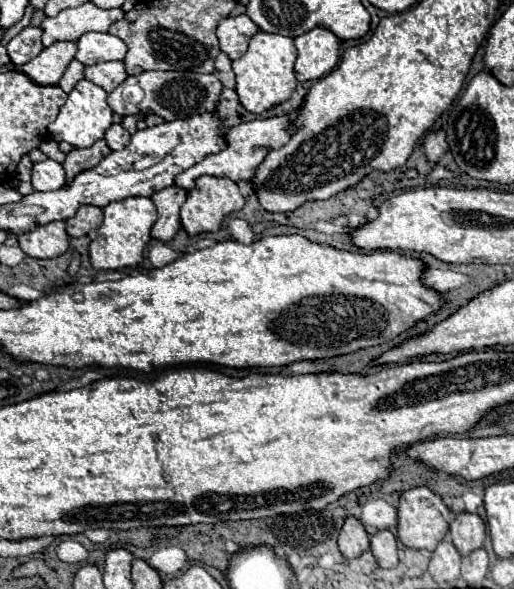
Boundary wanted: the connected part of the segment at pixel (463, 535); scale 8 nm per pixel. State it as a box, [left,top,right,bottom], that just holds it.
[451,513,485,555]

